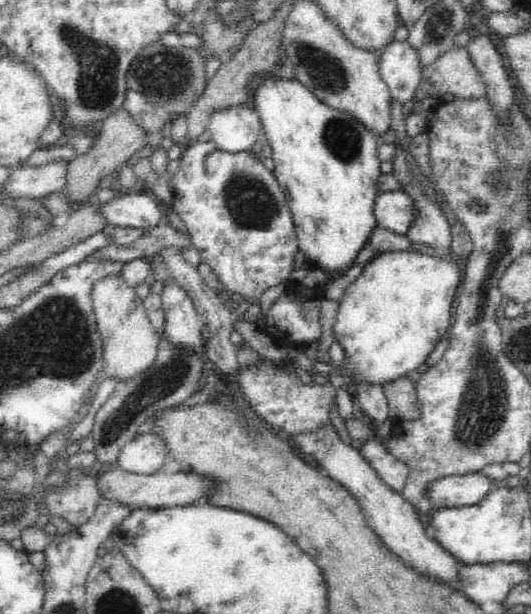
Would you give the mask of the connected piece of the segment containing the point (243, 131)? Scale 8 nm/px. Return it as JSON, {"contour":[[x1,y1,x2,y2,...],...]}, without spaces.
{"contour":[[233,105,213,112,207,131,211,141,225,152,249,151,262,132,259,115,252,106]]}

